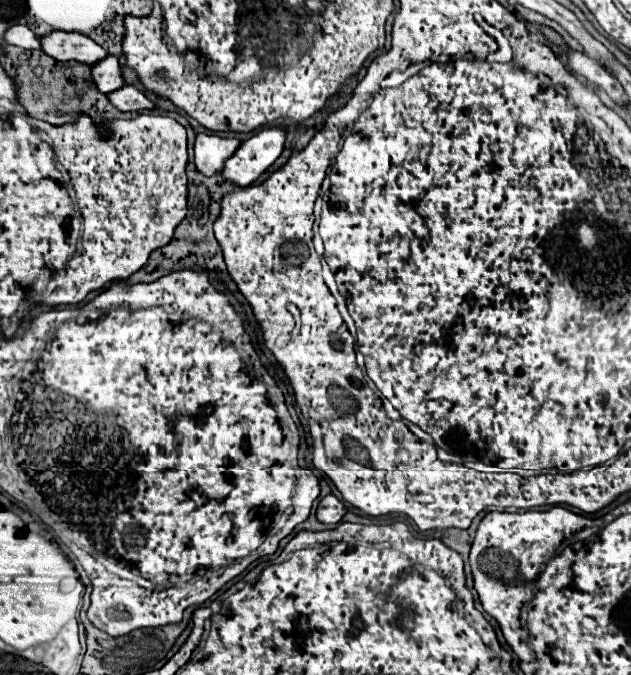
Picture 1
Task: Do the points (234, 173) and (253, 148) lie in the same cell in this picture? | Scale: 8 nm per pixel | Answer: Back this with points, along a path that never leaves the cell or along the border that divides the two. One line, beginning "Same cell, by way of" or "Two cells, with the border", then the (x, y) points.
Same cell, by way of (252, 165), (261, 159)

